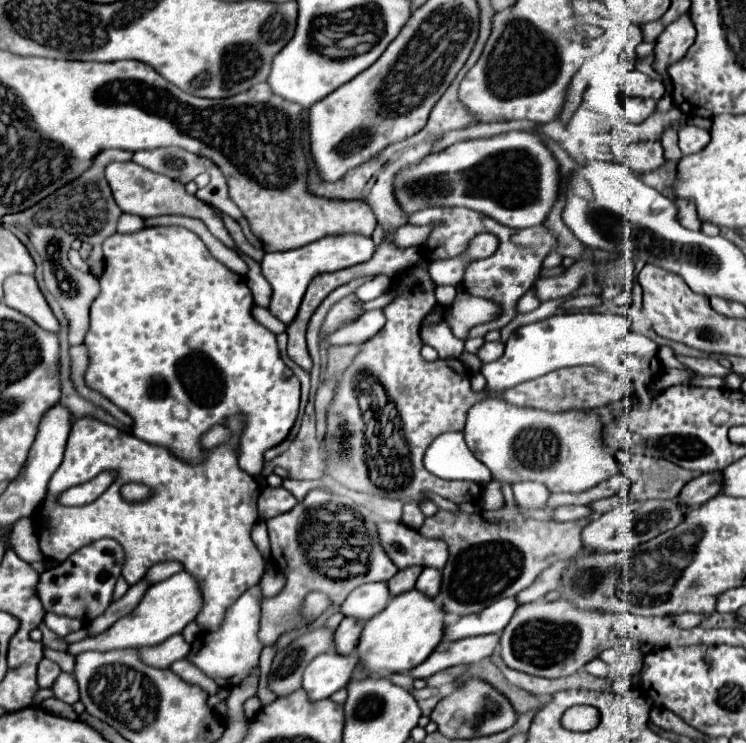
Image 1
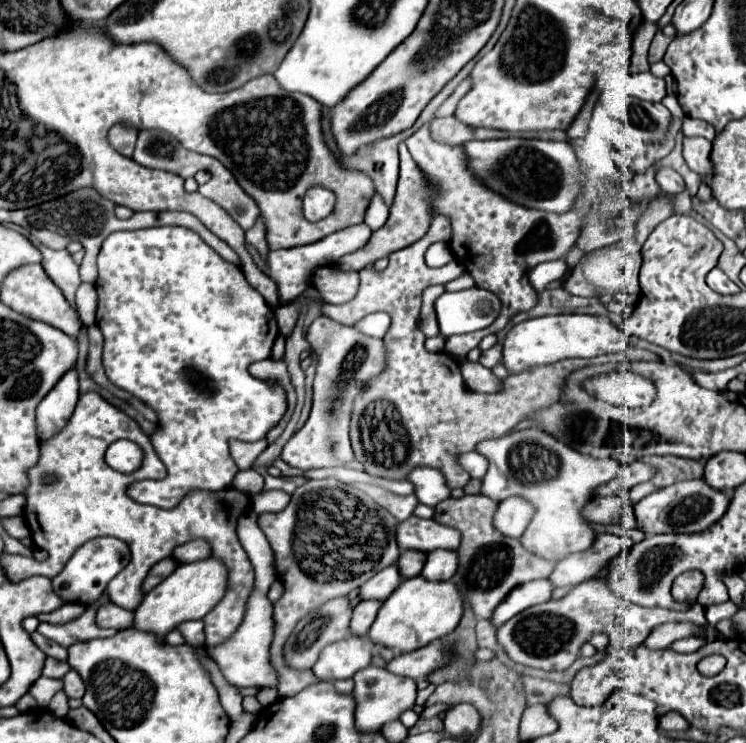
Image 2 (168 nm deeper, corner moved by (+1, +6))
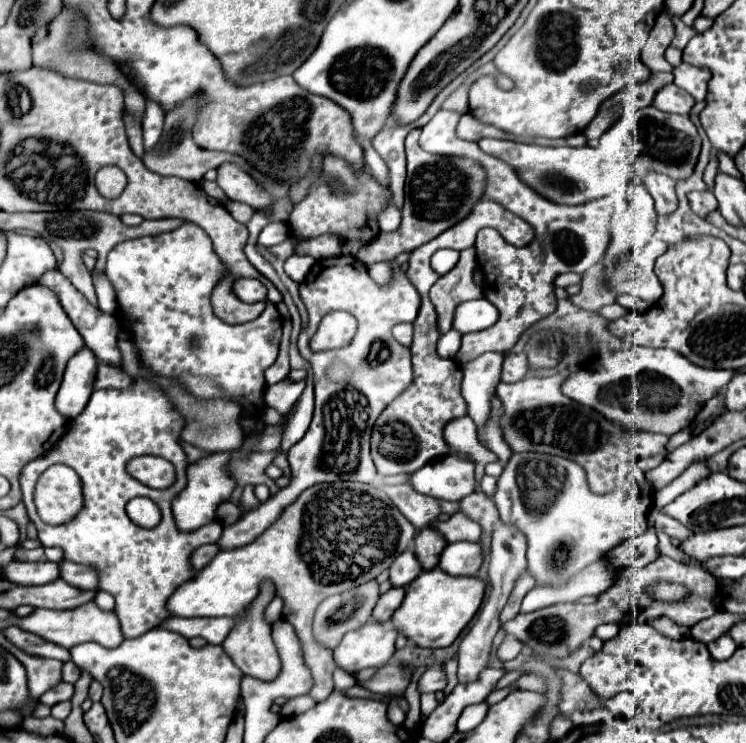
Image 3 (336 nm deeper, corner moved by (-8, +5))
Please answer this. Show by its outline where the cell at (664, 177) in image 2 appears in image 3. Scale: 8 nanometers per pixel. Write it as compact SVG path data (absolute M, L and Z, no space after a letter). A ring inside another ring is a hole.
M690 191L688 195L690 195L690 197L688 197L690 207L692 207L692 211L694 211L696 215L706 217L710 211L716 209L716 197L714 197L710 191L702 191L702 193Z

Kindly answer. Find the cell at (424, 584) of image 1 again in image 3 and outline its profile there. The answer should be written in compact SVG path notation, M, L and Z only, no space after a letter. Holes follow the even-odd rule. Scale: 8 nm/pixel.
M450 543L442 551L438 567L448 575L474 575L482 561L478 543Z

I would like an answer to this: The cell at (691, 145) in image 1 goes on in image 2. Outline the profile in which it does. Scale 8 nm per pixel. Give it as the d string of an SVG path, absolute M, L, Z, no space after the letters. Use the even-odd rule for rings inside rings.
M685 138L683 144L683 158L687 162L687 166L697 172L701 178L707 178L713 174L713 166L711 166L711 142L705 138Z

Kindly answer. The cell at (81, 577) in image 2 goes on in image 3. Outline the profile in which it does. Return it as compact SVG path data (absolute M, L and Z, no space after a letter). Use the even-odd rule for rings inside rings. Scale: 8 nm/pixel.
M64 561L60 567L60 577L72 587L80 587L84 591L98 591L98 569L96 567Z

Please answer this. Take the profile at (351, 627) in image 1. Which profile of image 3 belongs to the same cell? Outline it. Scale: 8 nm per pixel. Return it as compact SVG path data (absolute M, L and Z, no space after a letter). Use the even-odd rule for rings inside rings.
M392 587L388 593L384 593L384 595L378 599L378 603L376 603L374 611L372 611L372 619L378 621L378 623L390 621L392 613L400 607L402 599L404 599L404 589L394 589L394 587Z

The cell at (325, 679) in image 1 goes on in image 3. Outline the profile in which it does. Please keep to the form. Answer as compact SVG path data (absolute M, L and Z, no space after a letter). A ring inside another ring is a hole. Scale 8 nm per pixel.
M368 621L360 631L344 635L340 645L334 649L334 661L340 669L354 675L366 667L384 667L394 653L396 631L392 623Z

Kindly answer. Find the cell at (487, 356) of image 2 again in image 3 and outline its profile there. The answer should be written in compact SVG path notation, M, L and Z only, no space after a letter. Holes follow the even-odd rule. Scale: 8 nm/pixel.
M508 353L502 363L502 381L504 383L516 383L518 379L524 379L528 371L528 357L526 353Z

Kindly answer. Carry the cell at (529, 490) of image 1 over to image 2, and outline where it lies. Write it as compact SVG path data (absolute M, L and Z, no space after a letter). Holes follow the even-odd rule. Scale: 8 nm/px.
M513 496L499 504L493 516L493 526L495 530L499 530L509 538L521 538L531 516L533 516L533 506L527 500Z

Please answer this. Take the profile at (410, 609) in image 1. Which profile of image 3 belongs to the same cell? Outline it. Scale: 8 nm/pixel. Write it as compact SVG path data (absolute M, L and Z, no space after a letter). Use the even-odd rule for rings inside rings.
M440 567L422 571L408 587L402 605L394 611L392 627L418 647L448 647L470 623L484 597L486 583L478 577L452 577Z

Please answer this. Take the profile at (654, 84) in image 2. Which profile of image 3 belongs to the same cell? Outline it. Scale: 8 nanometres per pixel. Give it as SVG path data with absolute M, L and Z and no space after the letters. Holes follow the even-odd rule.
M670 83L670 85L664 85L664 87L654 95L652 105L658 107L660 111L664 111L664 113L680 113L680 115L684 115L684 113L688 113L690 107L694 105L694 99L692 99L686 91L682 91L682 89L676 87L674 83Z

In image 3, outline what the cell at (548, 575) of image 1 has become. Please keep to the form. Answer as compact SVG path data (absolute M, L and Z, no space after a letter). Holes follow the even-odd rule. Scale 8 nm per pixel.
M648 529L646 533L642 533L638 537L630 537L628 541L624 541L618 547L614 547L612 551L608 551L604 555L604 559L614 569L624 569L624 567L642 569L644 565L652 563L658 557L656 545L658 545L658 537L654 531Z

